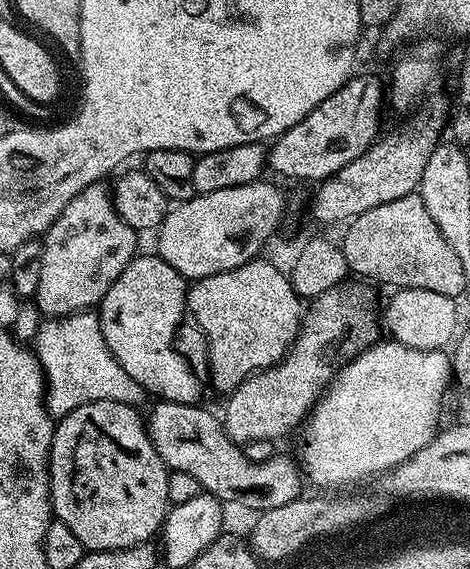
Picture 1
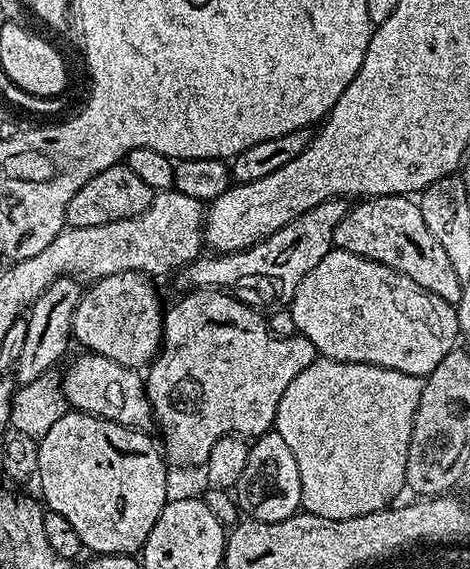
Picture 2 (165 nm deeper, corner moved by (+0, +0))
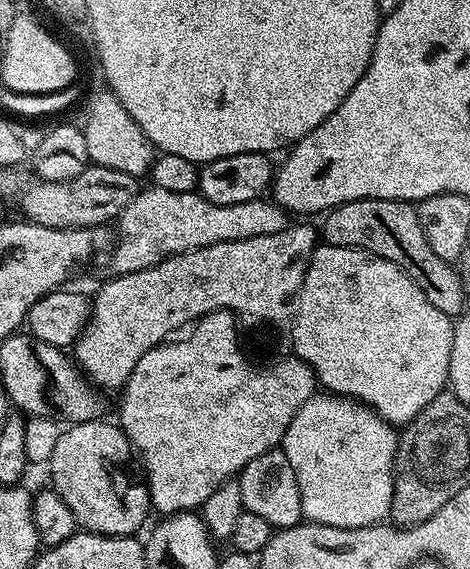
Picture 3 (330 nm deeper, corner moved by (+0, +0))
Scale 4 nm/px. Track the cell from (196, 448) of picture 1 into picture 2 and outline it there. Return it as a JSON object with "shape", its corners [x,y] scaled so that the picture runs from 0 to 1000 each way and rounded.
{"shape":[[[181,617],[132,659],[132,687],[147,719],[215,731],[221,738],[251,742],[270,752],[315,756],[328,733],[315,705],[309,663],[287,647],[270,647],[223,626]]]}

